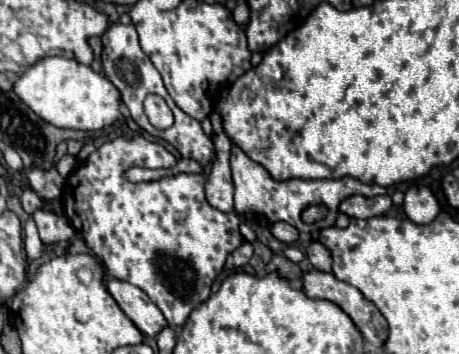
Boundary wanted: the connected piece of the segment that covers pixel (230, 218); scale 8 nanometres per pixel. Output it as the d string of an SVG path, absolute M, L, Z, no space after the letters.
M136 136L132 140L116 138L106 142L96 152L92 152L84 164L70 172L68 184L62 194L64 214L74 228L76 236L86 242L86 246L102 260L108 278L124 280L148 294L148 298L162 310L168 324L176 330L184 326L190 312L196 310L212 290L212 282L222 272L226 258L242 244L242 234L238 230L240 218L230 212L220 212L212 208L204 196L204 176L180 174L176 178L160 180L158 184L132 184L122 178L122 172L132 166L142 168L170 168L178 160L160 142Z

